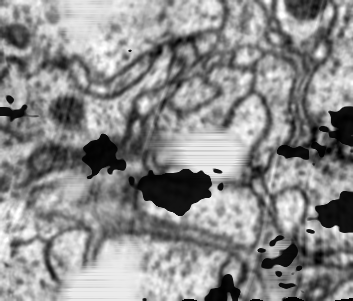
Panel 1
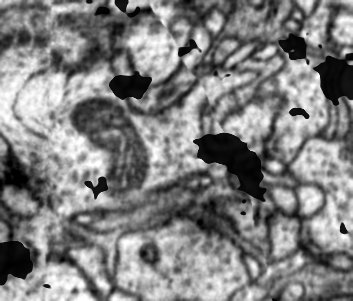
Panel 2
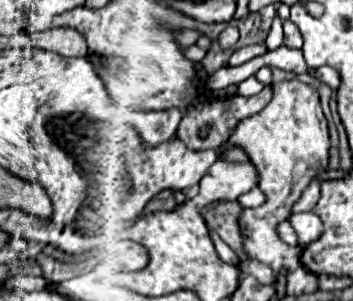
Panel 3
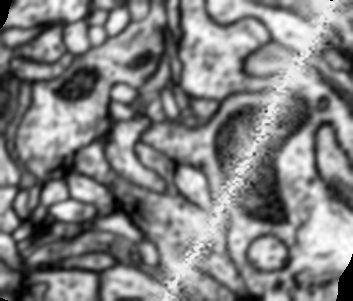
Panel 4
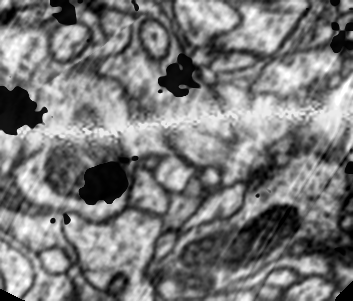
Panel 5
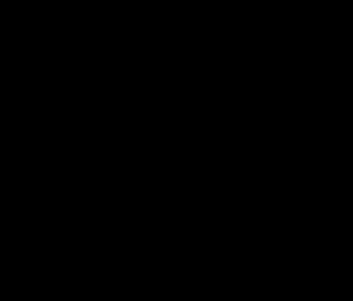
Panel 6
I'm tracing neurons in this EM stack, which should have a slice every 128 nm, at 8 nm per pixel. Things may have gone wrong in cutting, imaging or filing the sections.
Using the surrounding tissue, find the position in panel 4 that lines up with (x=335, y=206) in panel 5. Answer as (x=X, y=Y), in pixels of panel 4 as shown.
(x=18, y=103)

